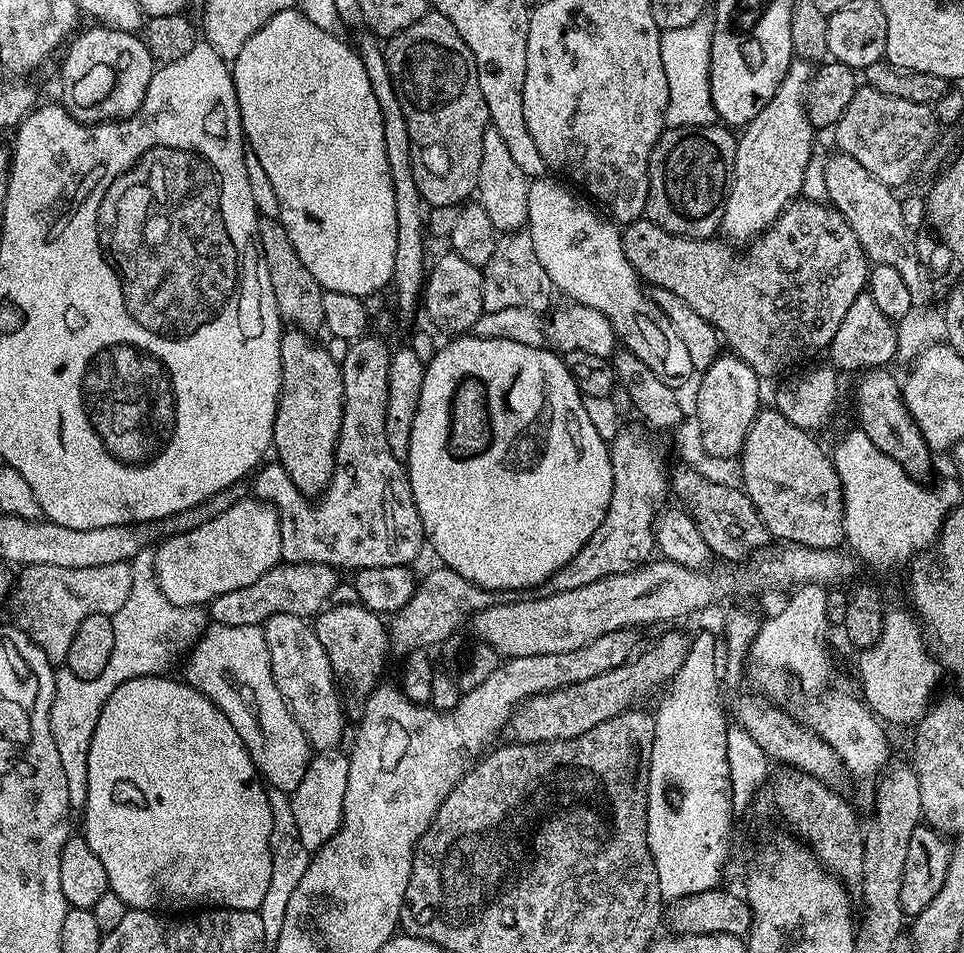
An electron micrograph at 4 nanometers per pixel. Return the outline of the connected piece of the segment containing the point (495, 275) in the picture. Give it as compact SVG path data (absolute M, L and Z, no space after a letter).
M527 230L501 235L494 246L494 258L490 258L490 262L482 271L482 302L485 312L522 306L540 314L551 302L552 296L554 297L550 274L542 270L542 262L538 262L538 254L534 254L534 242Z

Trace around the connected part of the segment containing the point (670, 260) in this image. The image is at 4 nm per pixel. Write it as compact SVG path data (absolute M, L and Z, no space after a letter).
M803 198L789 204L784 213L747 249L749 252L745 256L736 257L731 252L733 249L723 239L691 240L689 236L675 236L666 230L662 230L662 226L650 222L647 218L638 219L634 223L627 225L623 229L622 239L626 258L630 262L630 266L634 266L634 270L640 275L641 281L647 282L652 288L674 290L674 294L678 294L678 298L682 298L682 302L686 302L686 306L690 306L690 310L694 310L700 317L706 318L706 322L710 322L716 328L716 331L722 337L723 343L727 347L729 344L732 347L729 349L751 366L757 376L761 378L776 376L779 372L784 371L784 373L787 373L792 368L790 367L791 364L798 363L807 352L816 352L819 348L827 349L832 343L834 334L838 334L838 326L842 326L842 318L846 318L846 310L850 310L850 306L854 306L854 298L858 298L865 291L870 271L868 255L862 250L854 230L850 230L844 215L827 203Z

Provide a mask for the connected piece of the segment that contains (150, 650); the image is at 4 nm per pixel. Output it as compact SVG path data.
M146 547L130 561L132 565L132 581L130 582L130 598L122 605L122 610L113 614L112 625L116 641L114 642L114 654L110 654L110 662L106 662L106 670L93 680L78 678L66 666L56 672L56 685L54 686L54 702L50 710L50 730L54 742L58 746L58 758L62 758L62 770L66 770L68 779L68 803L72 806L83 806L86 802L86 790L88 789L88 775L86 774L86 758L90 754L90 738L94 738L94 726L98 726L98 714L102 714L102 706L118 686L130 682L136 676L162 676L171 673L171 668L181 663L184 657L192 651L195 644L200 643L205 628L209 627L210 617L203 607L183 608L174 606L160 593L160 587L156 584L156 571L152 568L156 561L155 551Z

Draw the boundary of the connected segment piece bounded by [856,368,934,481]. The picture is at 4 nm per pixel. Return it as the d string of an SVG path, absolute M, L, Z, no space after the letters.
M884 368L867 369L861 376L864 377L856 384L856 414L860 418L859 431L864 432L866 438L870 438L870 442L874 442L878 450L882 450L882 454L894 458L894 462L898 462L898 466L902 466L902 470L906 470L906 474L913 480L923 481L928 478L924 476L932 472L934 453L922 438L918 426L904 405L901 381L895 380Z

